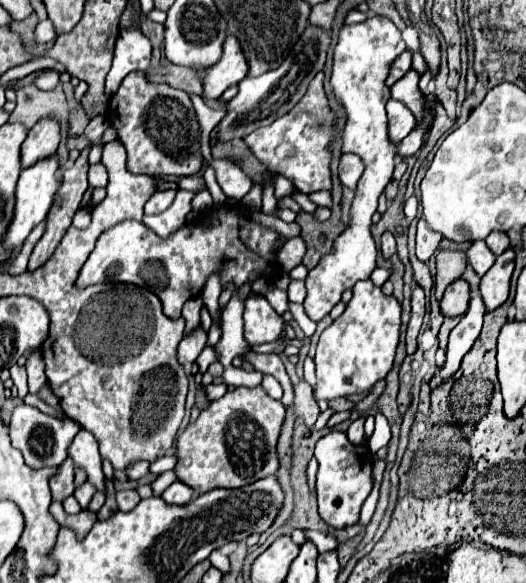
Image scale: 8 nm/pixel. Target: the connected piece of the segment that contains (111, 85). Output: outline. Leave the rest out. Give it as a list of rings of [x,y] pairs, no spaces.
[[[125,27],[121,29],[117,43],[115,43],[115,55],[111,71],[105,79],[105,91],[107,97],[115,95],[119,89],[119,83],[123,77],[131,71],[147,71],[151,63],[151,43],[149,39],[139,31],[139,27]]]

